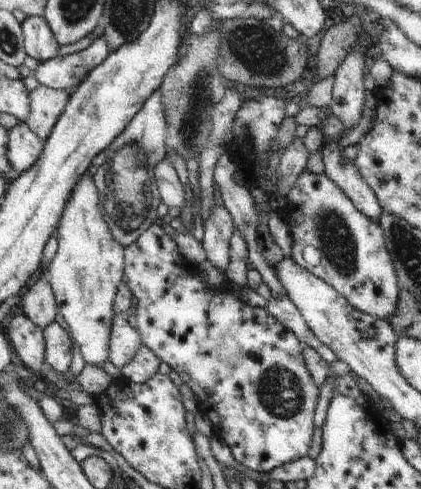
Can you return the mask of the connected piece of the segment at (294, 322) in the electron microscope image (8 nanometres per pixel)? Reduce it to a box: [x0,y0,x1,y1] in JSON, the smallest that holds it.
[264,298,338,364]

